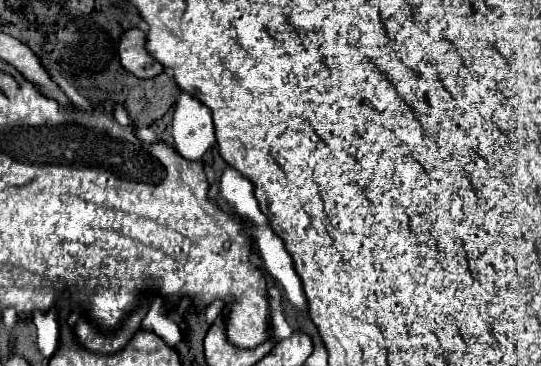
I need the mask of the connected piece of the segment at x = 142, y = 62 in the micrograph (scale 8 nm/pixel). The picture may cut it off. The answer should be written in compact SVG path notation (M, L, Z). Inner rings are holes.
M130 28L128 32L124 32L118 54L122 66L138 78L154 78L164 72L164 66L148 54L146 32L140 28Z

